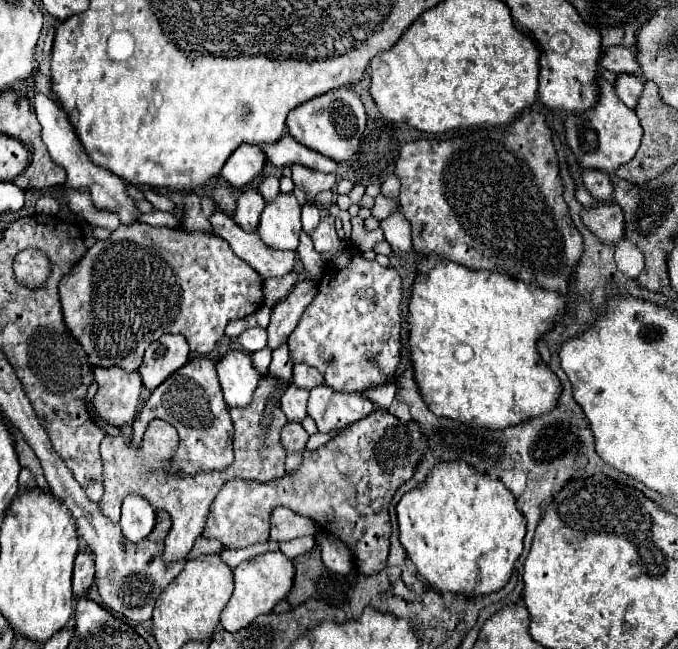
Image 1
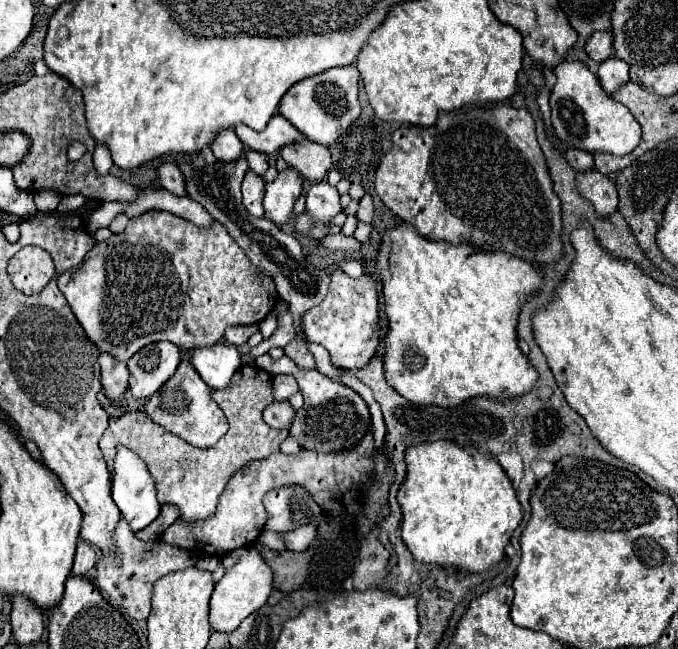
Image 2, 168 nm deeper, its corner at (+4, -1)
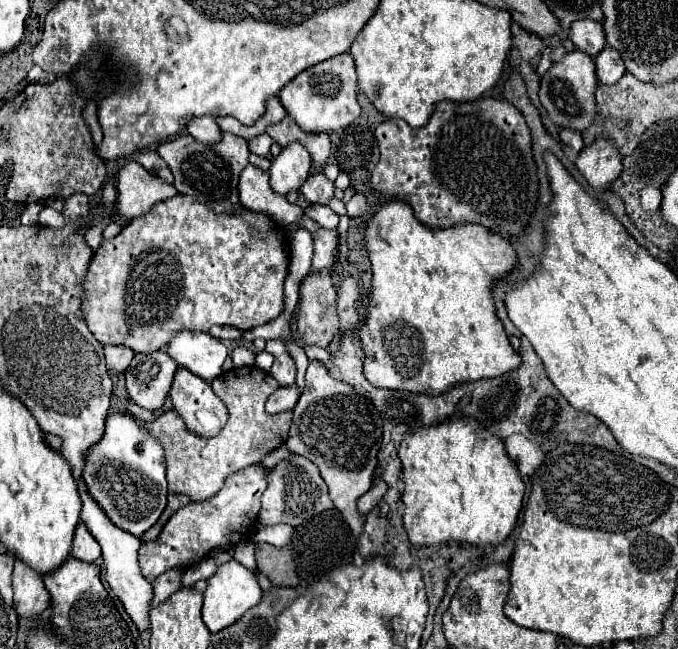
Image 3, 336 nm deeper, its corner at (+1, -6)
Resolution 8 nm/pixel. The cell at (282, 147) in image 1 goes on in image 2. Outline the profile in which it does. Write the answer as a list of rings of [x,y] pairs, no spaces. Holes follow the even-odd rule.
[[[276,114],[274,118],[270,118],[266,128],[260,132],[256,132],[248,126],[240,126],[240,124],[234,130],[248,148],[264,152],[264,154],[274,154],[274,152],[278,152],[278,148],[282,148],[282,144],[298,142],[304,138],[282,114]]]

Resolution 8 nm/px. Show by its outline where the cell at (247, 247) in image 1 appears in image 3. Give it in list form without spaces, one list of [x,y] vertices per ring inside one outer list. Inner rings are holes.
[[[129,159],[117,175],[115,211],[123,221],[131,221],[135,217],[145,217],[155,203],[167,201],[175,195],[179,195],[179,191],[173,185],[151,175],[137,161]]]

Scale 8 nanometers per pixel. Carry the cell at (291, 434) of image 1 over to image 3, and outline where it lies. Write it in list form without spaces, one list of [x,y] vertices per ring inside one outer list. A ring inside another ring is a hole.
[[[291,385],[291,387],[279,387],[269,399],[267,399],[267,405],[265,405],[265,411],[269,415],[277,415],[277,413],[283,413],[283,411],[291,411],[295,407],[299,399],[299,389],[297,385]]]

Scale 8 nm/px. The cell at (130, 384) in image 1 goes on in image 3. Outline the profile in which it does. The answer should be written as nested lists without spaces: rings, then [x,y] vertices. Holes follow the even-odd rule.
[[[107,345],[105,347],[105,359],[107,359],[107,369],[111,371],[111,373],[115,373],[115,375],[119,375],[119,373],[123,373],[127,367],[129,367],[129,363],[131,363],[131,359],[133,359],[133,351],[131,349],[127,349],[127,347],[113,347],[113,345]]]

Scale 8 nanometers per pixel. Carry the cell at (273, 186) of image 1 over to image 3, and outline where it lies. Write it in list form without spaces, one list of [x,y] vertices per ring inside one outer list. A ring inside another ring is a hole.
[[[263,135],[263,137],[257,137],[257,139],[249,141],[251,153],[255,153],[259,157],[269,157],[271,155],[271,145],[273,145],[273,139],[269,135]]]

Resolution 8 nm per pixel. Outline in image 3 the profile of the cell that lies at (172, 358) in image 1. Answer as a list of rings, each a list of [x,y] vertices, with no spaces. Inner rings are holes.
[[[163,349],[153,353],[135,353],[125,371],[125,385],[131,401],[143,409],[159,409],[167,399],[175,371],[177,363]]]

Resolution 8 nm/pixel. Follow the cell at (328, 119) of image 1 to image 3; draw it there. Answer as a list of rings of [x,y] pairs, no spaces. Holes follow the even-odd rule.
[[[345,53],[313,65],[281,89],[279,101],[305,133],[333,133],[351,125],[361,113],[357,103],[357,71],[353,57]]]

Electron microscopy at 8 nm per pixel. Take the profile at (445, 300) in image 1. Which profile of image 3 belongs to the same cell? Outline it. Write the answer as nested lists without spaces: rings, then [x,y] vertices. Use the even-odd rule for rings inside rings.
[[[391,201],[367,221],[365,239],[373,285],[367,313],[369,319],[361,327],[359,337],[365,353],[365,377],[375,387],[429,393],[431,397],[437,397],[437,393],[445,393],[449,385],[493,379],[519,369],[521,357],[509,343],[491,295],[493,283],[519,265],[517,255],[505,237],[471,223],[433,231],[413,217],[407,203]]]

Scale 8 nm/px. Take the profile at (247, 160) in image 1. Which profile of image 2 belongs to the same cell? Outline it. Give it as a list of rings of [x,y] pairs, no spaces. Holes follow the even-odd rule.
[[[232,128],[218,130],[214,140],[210,142],[210,148],[218,160],[236,160],[244,154],[244,144],[238,140],[236,132]]]

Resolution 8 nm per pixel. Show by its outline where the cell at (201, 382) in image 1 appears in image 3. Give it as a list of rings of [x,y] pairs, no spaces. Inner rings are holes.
[[[177,369],[169,401],[185,427],[201,437],[215,437],[227,423],[227,407],[211,391],[211,385],[189,369]]]

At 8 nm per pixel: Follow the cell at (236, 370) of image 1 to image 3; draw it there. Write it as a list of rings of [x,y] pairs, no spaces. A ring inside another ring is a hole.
[[[181,331],[167,347],[167,353],[185,369],[199,375],[205,381],[213,381],[223,373],[223,365],[229,357],[227,347],[209,333]]]

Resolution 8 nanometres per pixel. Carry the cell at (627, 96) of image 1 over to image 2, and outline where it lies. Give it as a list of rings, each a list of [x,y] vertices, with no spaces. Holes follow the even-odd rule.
[[[610,56],[606,58],[600,68],[598,68],[598,80],[602,84],[602,88],[612,94],[616,92],[626,80],[630,80],[628,76],[628,64],[616,56]]]

